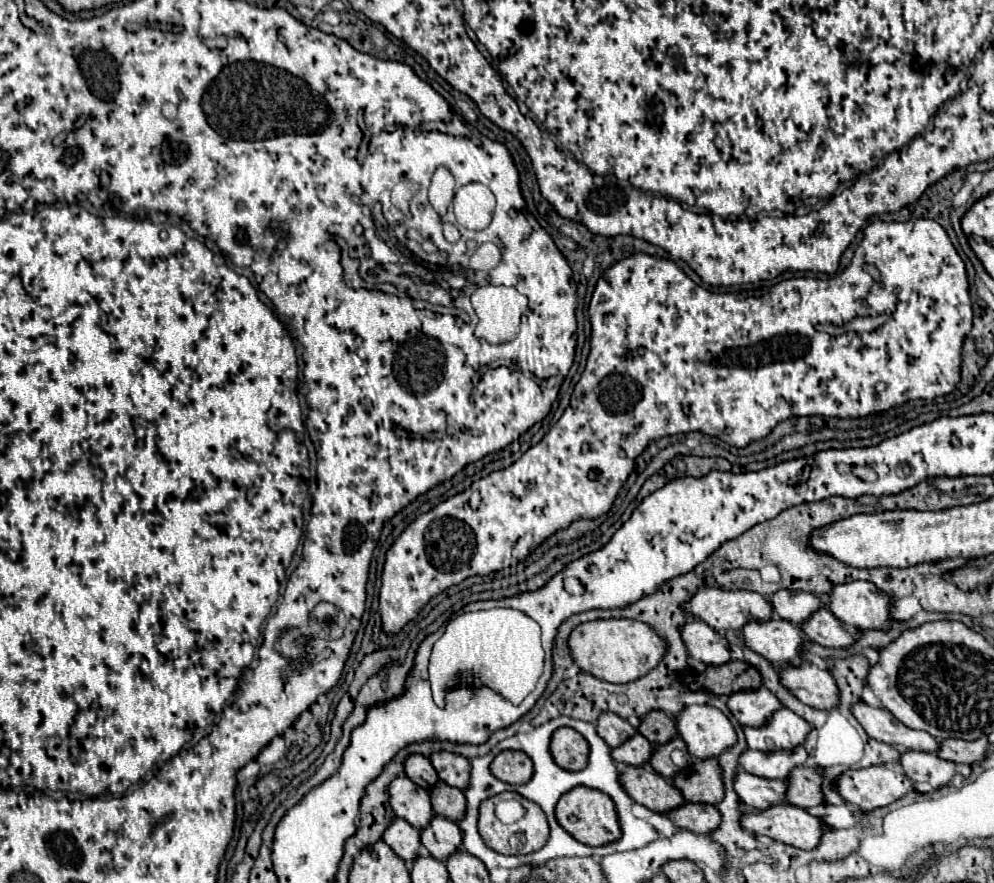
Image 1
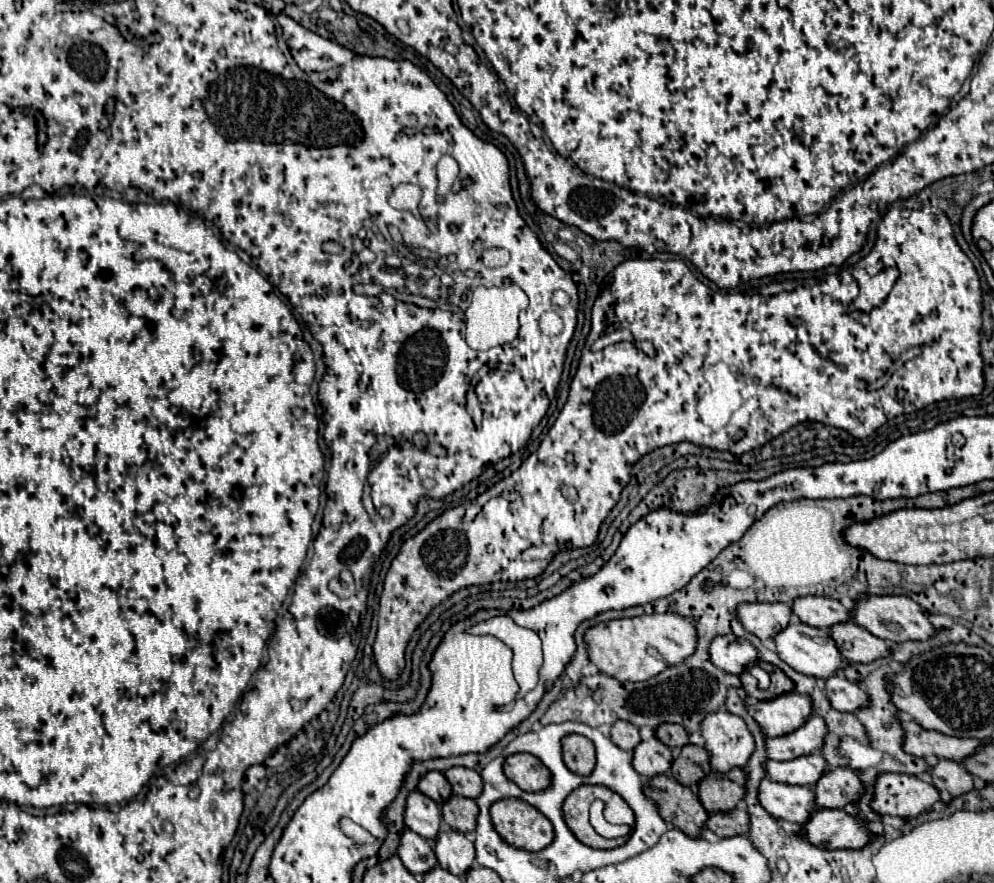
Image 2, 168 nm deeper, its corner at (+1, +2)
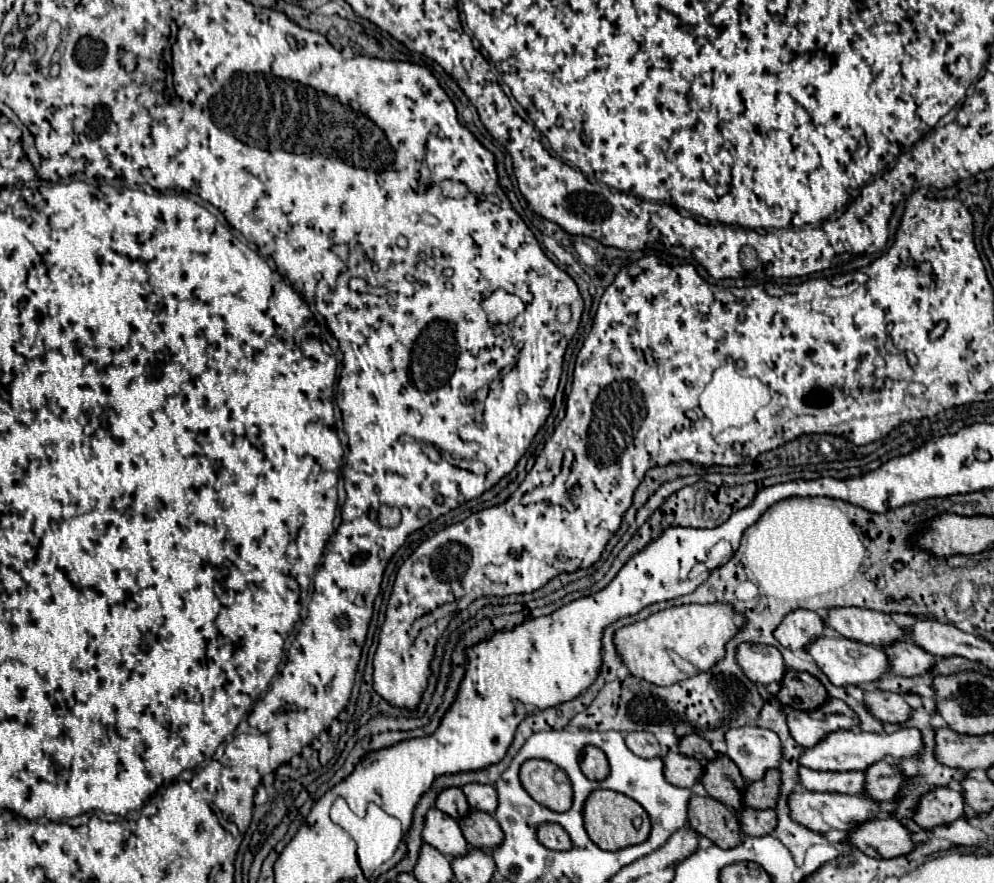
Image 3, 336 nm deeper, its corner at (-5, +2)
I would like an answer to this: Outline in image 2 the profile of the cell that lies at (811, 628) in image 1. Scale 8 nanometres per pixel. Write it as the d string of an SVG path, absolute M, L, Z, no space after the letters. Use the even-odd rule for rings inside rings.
M856 623L832 627L832 639L840 643L840 651L844 651L844 657L852 663L872 663L876 659L888 657L892 651L892 647L884 639L872 635Z

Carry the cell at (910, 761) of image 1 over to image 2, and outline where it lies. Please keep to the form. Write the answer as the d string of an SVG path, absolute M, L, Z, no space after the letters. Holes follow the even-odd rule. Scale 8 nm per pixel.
M940 759L940 763L930 769L930 775L934 779L934 787L948 791L952 797L960 797L974 789L972 775L962 765L948 759Z

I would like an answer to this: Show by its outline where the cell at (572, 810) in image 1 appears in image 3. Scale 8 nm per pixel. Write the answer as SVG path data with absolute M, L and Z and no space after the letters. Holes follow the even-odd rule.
M610 789L592 791L586 799L586 803L584 803L582 815L584 815L584 827L586 827L588 837L600 849L606 849L606 851L618 851L618 849L630 847L630 845L638 845L638 843L646 841L646 837L650 835L650 821L648 821L646 811L634 799L630 799L628 795L622 795L622 793L616 793L616 791L610 791ZM634 817L644 819L644 825L640 829L632 827Z

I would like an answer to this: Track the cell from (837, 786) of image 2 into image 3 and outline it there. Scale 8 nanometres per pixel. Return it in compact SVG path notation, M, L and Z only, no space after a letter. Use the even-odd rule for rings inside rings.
M874 763L874 767L866 769L866 795L874 801L892 801L902 785L904 775L898 767L888 763Z

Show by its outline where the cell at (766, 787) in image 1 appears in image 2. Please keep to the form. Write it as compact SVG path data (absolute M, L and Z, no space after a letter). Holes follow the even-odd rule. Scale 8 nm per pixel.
M770 779L760 783L760 803L776 819L806 825L810 815L818 811L814 799L814 787L788 787L786 783L776 783Z

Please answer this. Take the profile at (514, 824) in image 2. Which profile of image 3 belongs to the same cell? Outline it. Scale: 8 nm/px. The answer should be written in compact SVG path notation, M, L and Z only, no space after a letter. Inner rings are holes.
M558 823L538 825L536 835L538 835L538 841L548 849L556 849L556 851L570 849L570 837L566 835L566 831L562 831L562 827L558 827Z

